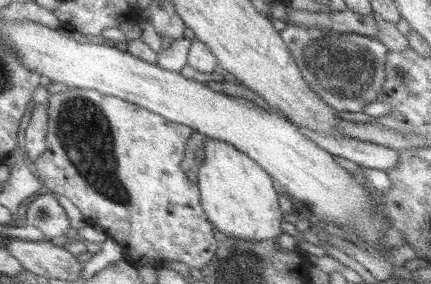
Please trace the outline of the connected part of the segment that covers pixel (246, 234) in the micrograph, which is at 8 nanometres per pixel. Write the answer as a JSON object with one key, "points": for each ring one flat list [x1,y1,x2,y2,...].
{"points":[[204,138,201,146,204,157,198,163,196,185,201,211,213,229,244,242,264,241,280,235,283,214,278,208,278,193,270,176,230,144]]}

